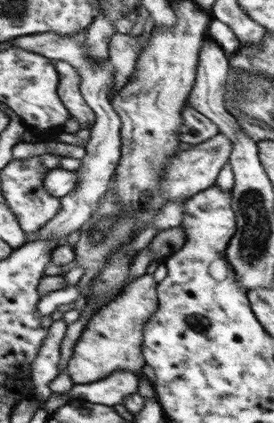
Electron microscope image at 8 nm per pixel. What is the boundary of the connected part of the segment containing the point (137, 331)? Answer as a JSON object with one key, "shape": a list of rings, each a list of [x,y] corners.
{"shape":[[[145,274],[127,283],[120,295],[105,304],[84,328],[73,347],[67,370],[74,384],[93,383],[113,374],[113,371],[129,371],[139,377],[147,366],[143,358],[143,331],[151,315],[159,309],[158,282],[151,274]]]}

